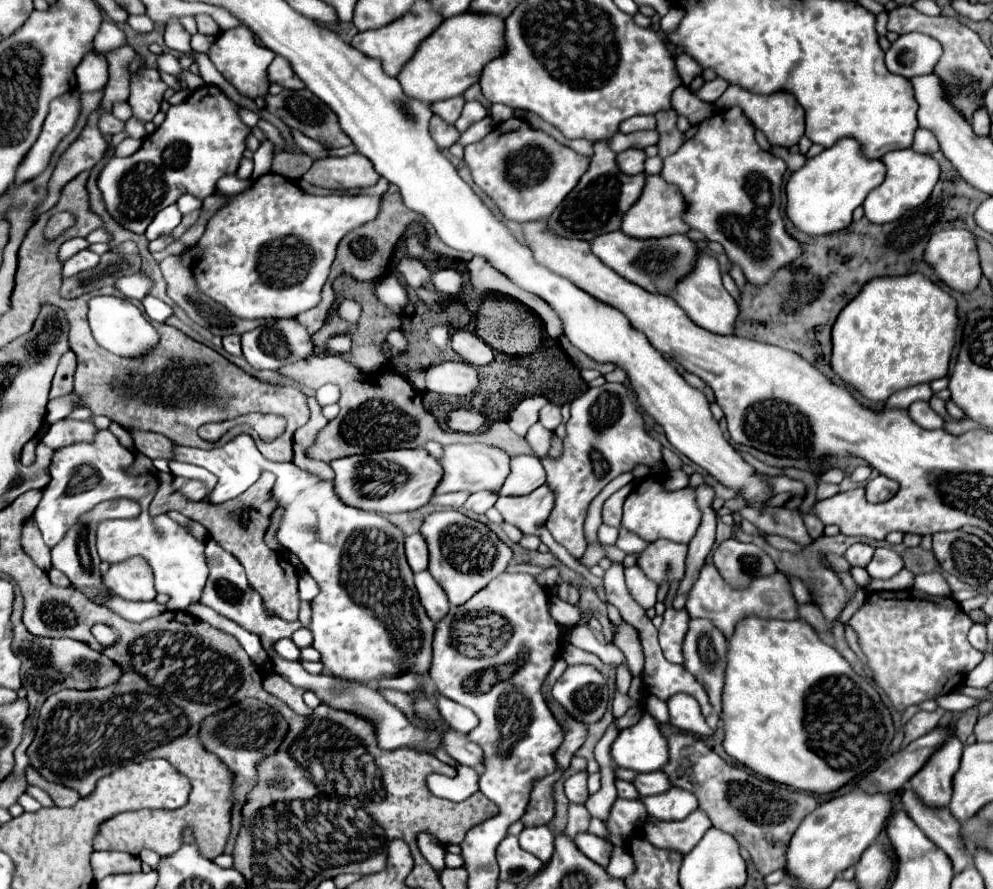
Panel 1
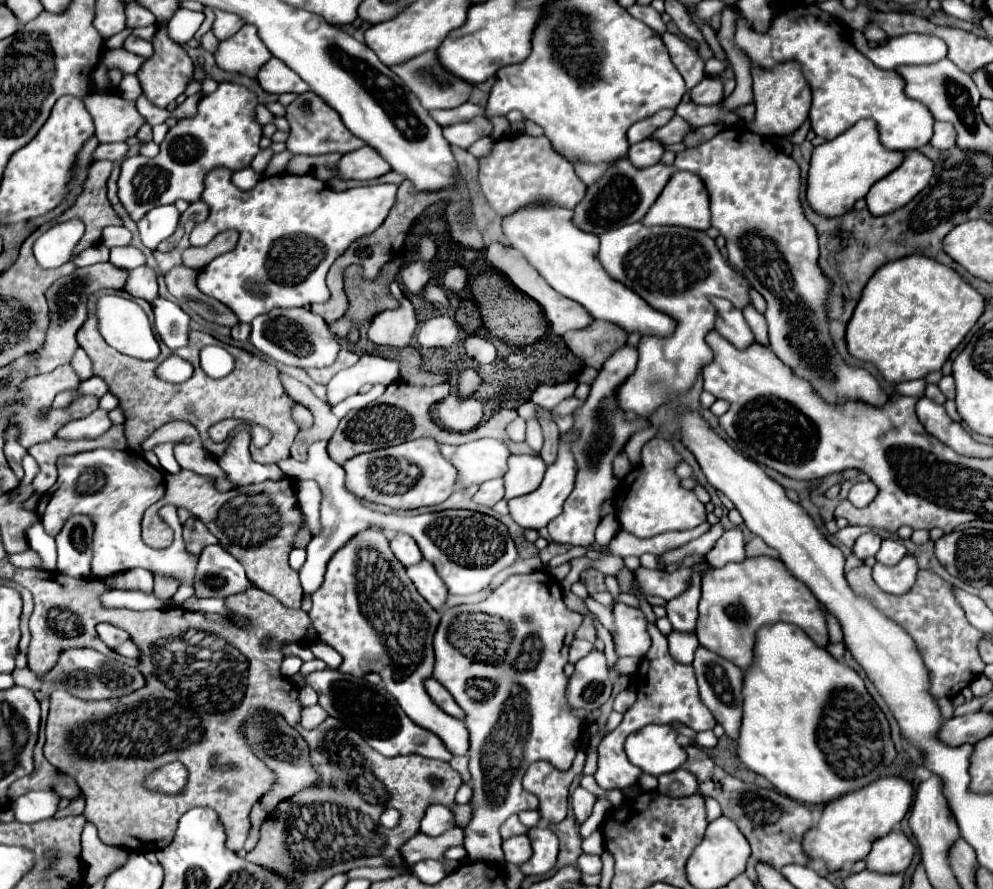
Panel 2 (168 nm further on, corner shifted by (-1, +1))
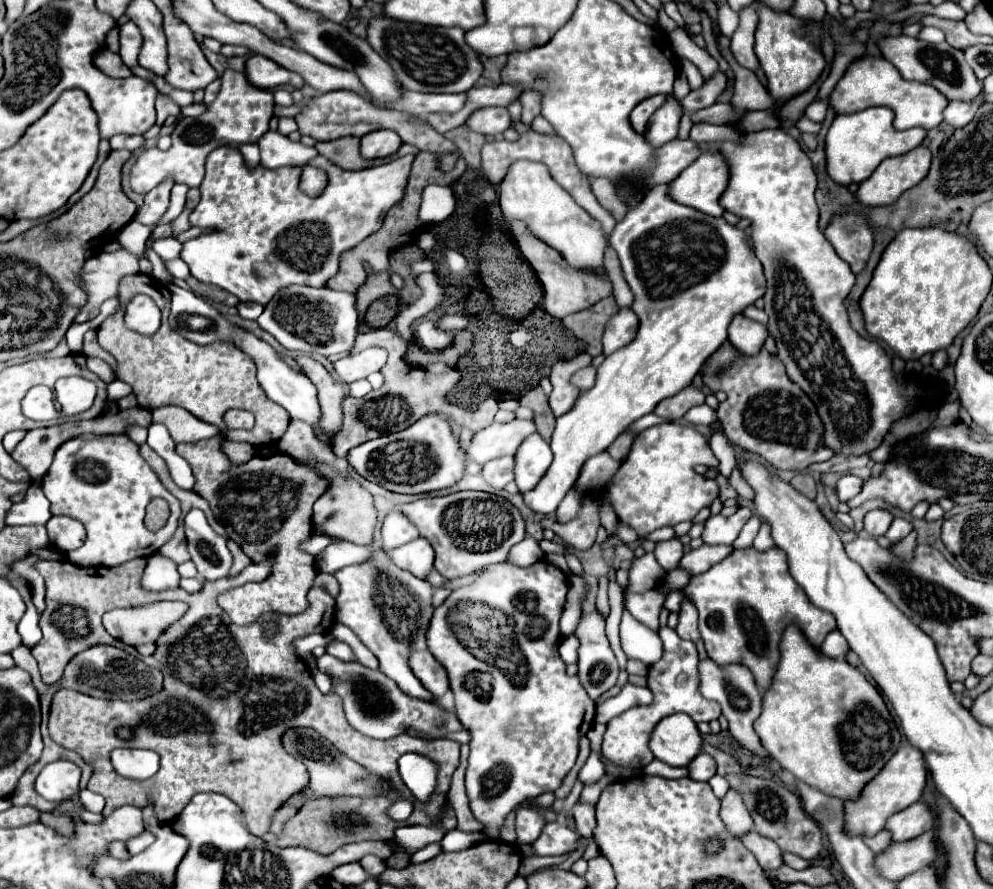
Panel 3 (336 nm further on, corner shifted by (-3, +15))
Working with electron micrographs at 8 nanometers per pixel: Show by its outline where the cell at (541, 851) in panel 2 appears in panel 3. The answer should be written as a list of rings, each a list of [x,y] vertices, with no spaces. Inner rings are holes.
[[[546,823],[542,835],[534,841],[534,851],[538,855],[568,855],[574,853],[580,845],[588,845],[590,839],[580,837],[566,825]]]

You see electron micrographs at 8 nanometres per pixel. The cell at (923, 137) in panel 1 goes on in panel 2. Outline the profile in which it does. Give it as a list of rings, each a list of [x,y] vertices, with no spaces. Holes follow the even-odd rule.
[[[934,123],[934,135],[930,139],[930,145],[936,149],[950,149],[954,147],[954,127],[950,123]]]

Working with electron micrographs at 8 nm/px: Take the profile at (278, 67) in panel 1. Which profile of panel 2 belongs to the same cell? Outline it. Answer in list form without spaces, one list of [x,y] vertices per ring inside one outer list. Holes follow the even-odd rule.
[[[270,59],[262,71],[258,73],[258,83],[264,91],[268,93],[302,93],[302,91],[294,91],[294,89],[308,89],[308,85],[298,79],[298,75],[294,75],[294,71],[290,71],[290,67],[286,67],[280,59]]]

